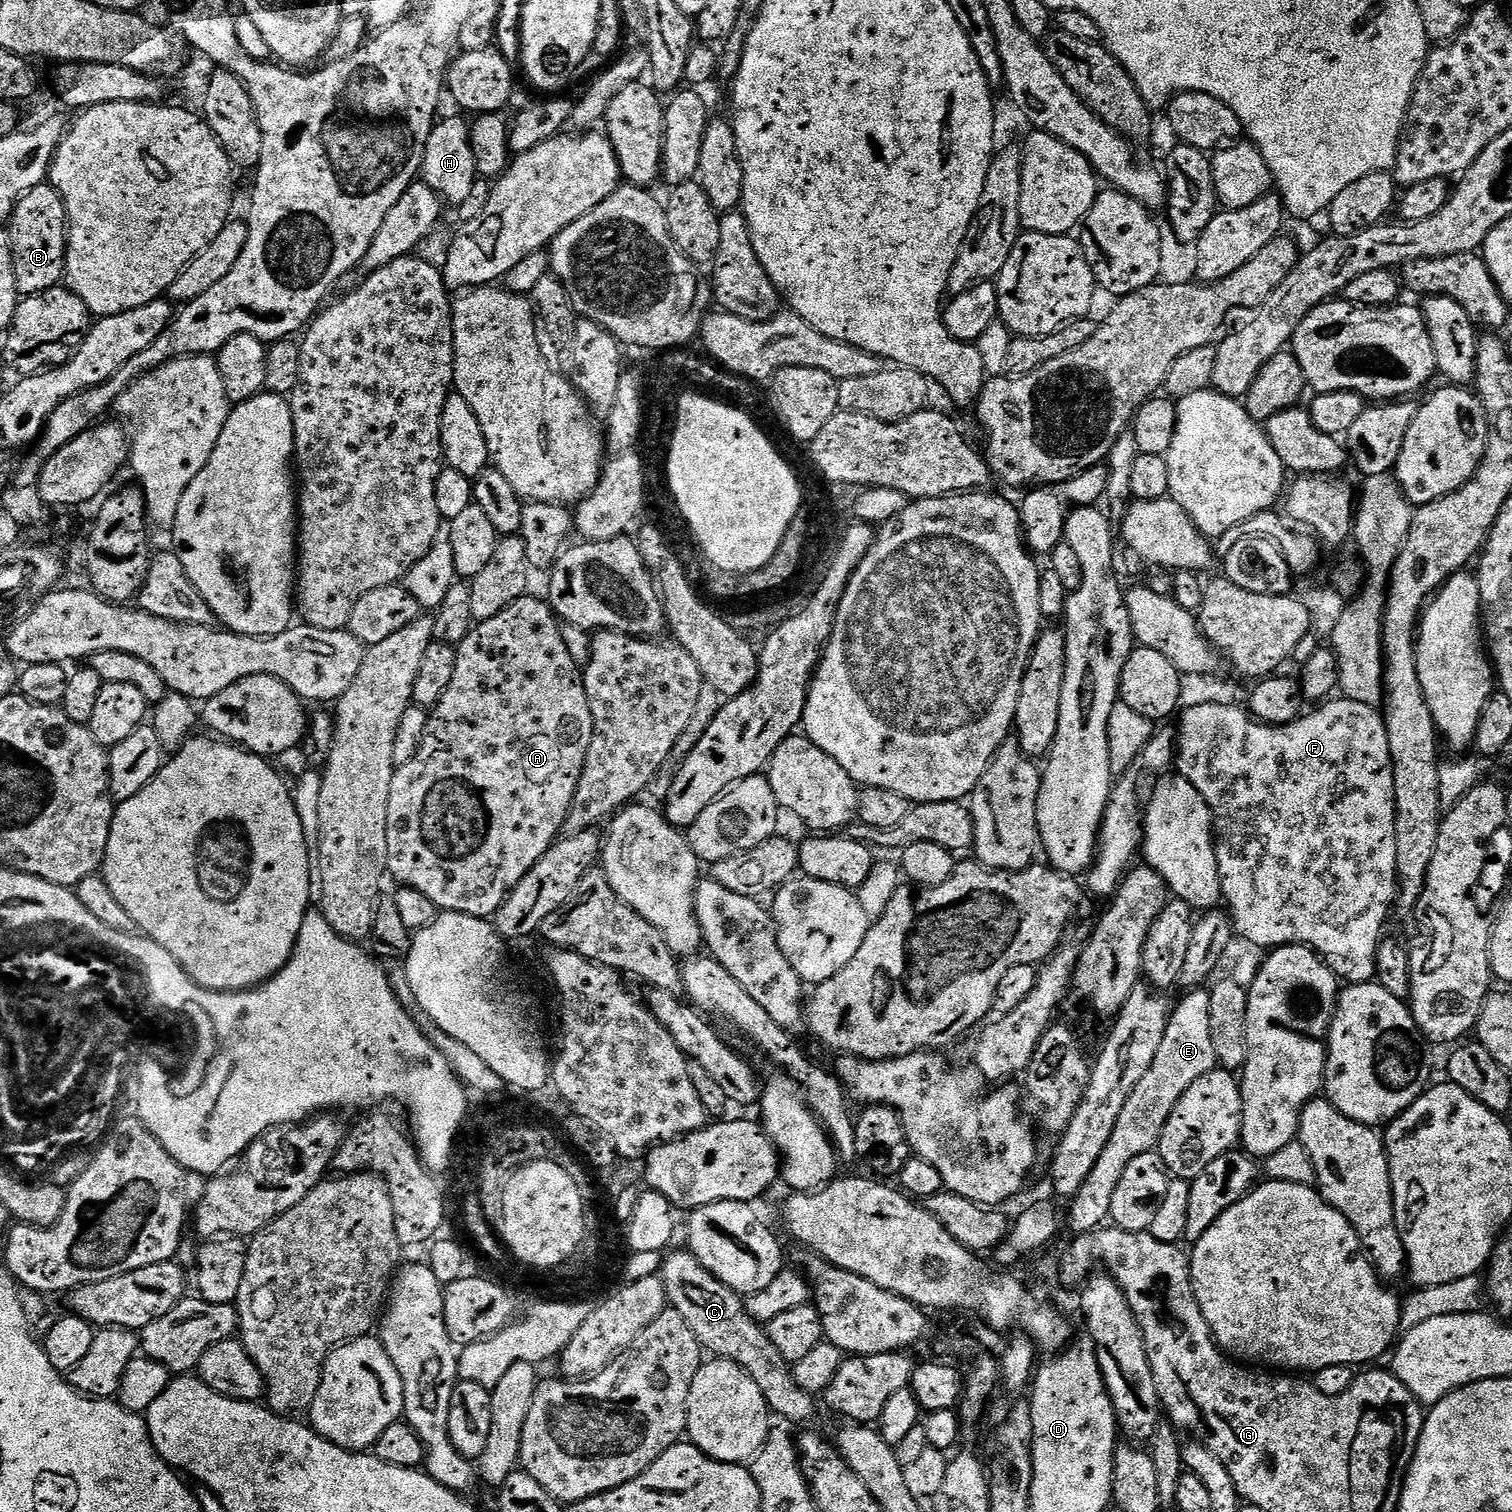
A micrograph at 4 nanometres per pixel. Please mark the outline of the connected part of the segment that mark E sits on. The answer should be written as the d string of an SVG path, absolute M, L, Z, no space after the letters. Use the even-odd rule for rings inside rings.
M1197 986L1183 993L1185 996L1177 1002L1176 1008L1171 1009L1166 1026L1166 1034L1162 1034L1162 1042L1158 1045L1158 1054L1154 1054L1154 1062L1150 1062L1150 1070L1142 1077L1142 1082L1134 1086L1130 1098L1126 1098L1126 1106L1122 1106L1122 1114L1118 1114L1118 1123L1114 1126L1114 1134L1110 1134L1110 1142L1106 1142L1106 1150L1098 1162L1094 1162L1094 1170L1090 1170L1090 1178L1078 1190L1078 1194L1071 1197L1073 1233L1083 1234L1094 1232L1110 1217L1110 1202L1114 1202L1114 1190L1118 1190L1118 1182L1122 1182L1122 1174L1126 1174L1126 1166L1138 1158L1138 1154L1157 1151L1162 1130L1174 1110L1178 1106L1178 1098L1202 1078L1202 1074L1217 1071L1218 1065L1214 1054L1214 1041L1210 1038L1210 991Z

